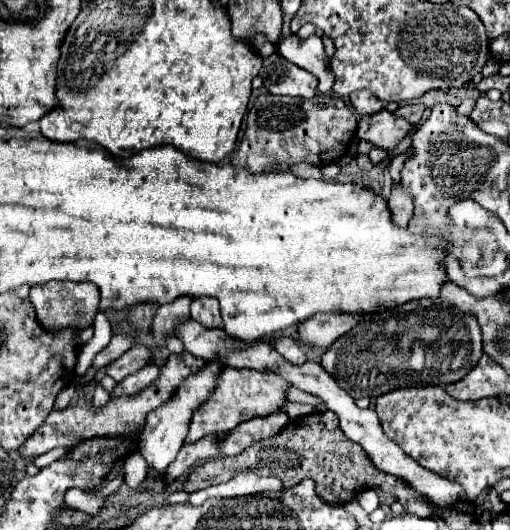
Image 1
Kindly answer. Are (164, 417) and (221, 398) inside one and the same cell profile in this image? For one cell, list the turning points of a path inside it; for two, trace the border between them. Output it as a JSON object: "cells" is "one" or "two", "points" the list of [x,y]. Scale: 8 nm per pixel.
{"cells":"two","points":[[185,444],[188,425],[190,424],[193,412],[201,402],[208,399],[214,392],[217,377],[223,366]]}

